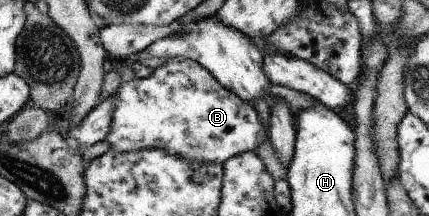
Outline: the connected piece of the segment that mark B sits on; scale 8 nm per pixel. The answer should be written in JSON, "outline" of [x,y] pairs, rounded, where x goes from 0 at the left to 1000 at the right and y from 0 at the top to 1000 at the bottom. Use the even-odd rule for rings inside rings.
{"outline":[[[387,273],[347,356],[287,380],[268,440],[261,579],[245,634],[256,694],[378,690],[443,755],[520,759],[545,718],[594,699],[627,625],[587,481],[517,403],[448,273]]]}

